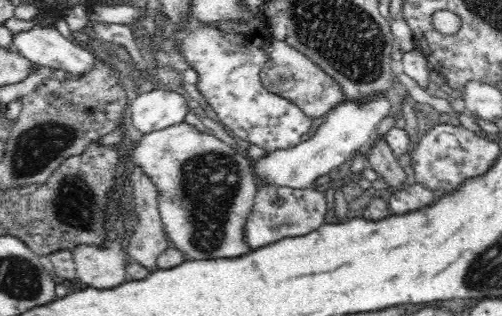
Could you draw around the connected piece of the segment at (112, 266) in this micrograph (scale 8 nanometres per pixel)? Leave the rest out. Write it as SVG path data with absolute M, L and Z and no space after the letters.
M112 237L107 246L88 244L75 246L70 251L76 265L78 280L92 288L114 288L116 285L126 282L126 265L129 258L122 250L122 241L120 243L117 237Z

